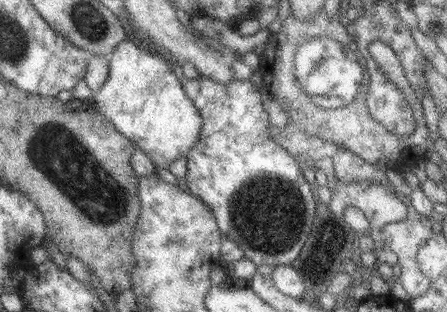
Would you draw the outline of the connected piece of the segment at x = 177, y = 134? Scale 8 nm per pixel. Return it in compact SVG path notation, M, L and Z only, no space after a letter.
M134 38L119 44L110 56L110 74L103 88L94 92L93 99L102 114L116 125L121 133L132 139L138 149L143 150L161 168L170 169L181 157L187 157L189 151L201 140L204 118L195 102L188 96L182 81L173 72L172 62L165 61L160 52L145 48Z

